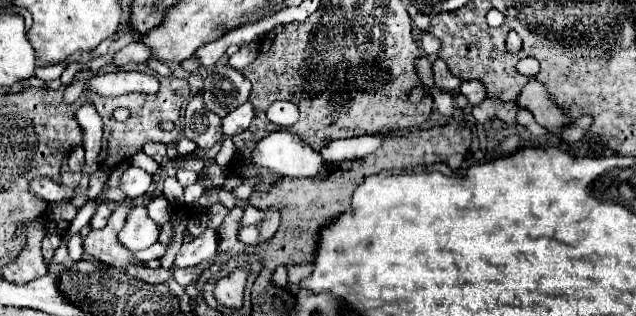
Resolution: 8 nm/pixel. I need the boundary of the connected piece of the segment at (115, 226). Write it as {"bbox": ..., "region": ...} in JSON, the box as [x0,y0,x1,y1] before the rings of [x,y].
{"bbox":[84,205,140,266],"region":[[[131,205],[117,207],[104,228],[92,230],[86,236],[86,240],[84,240],[84,254],[86,256],[92,256],[94,260],[106,262],[112,266],[126,266],[130,262],[140,264],[132,256],[132,252],[128,252],[128,248],[120,246],[120,242],[116,240],[116,234],[118,234],[118,230],[123,228],[126,216],[131,208]]]}

